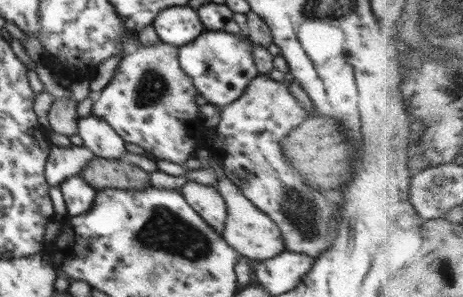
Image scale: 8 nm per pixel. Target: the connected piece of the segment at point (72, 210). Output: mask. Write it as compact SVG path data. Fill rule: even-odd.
M80 174L69 176L61 182L60 189L68 215L72 217L88 212L97 195L97 190L91 187Z

